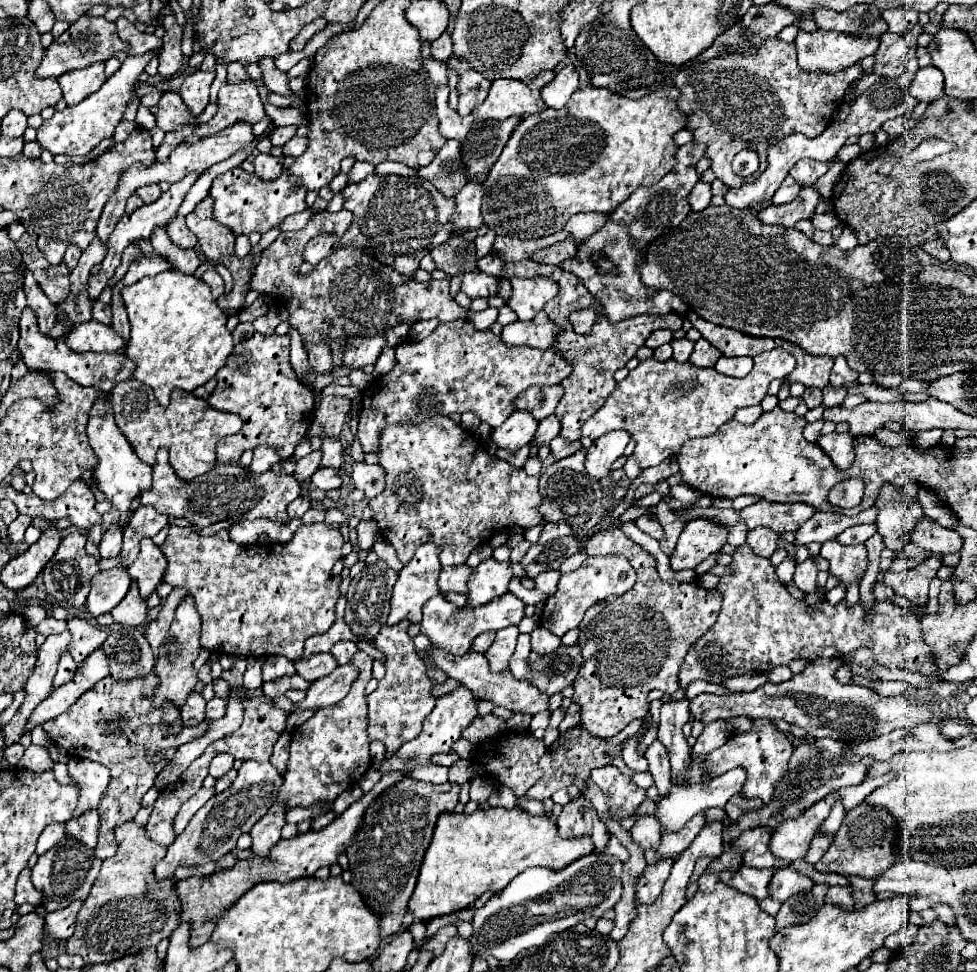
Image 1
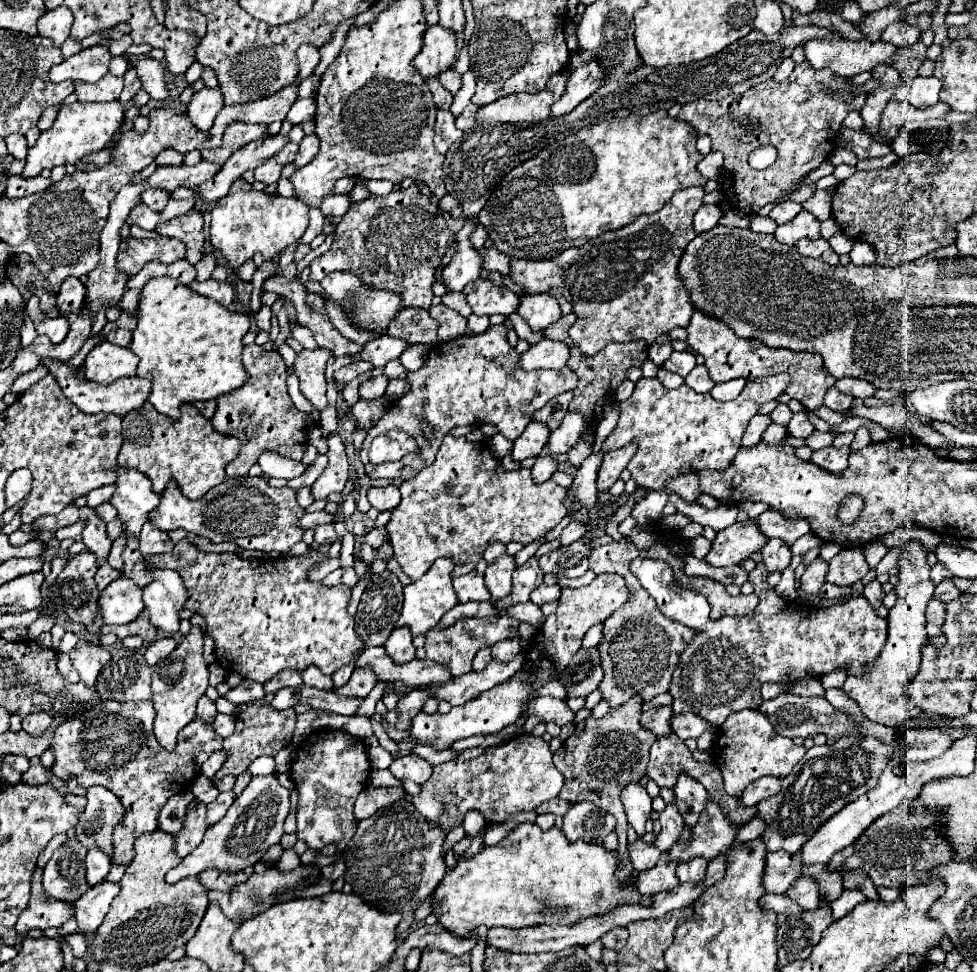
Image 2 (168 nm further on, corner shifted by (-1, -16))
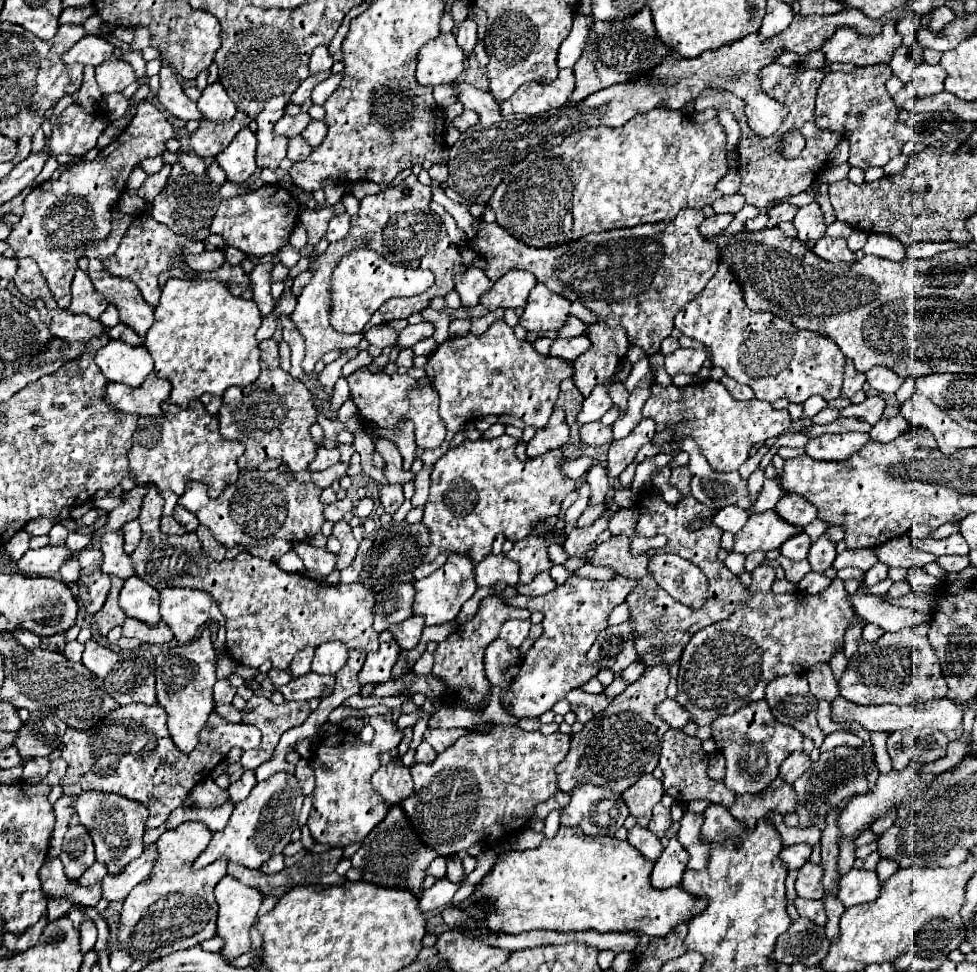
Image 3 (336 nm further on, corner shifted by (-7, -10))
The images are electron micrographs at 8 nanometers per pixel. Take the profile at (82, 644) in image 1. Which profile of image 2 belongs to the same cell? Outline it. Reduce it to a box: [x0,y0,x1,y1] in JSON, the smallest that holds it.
[70,640,110,686]

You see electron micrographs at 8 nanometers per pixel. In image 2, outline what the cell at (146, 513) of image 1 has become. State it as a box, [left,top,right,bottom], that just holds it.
[140,522,174,554]

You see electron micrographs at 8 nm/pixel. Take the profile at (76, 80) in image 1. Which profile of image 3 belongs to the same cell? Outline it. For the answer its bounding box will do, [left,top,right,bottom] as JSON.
[96,58,136,96]

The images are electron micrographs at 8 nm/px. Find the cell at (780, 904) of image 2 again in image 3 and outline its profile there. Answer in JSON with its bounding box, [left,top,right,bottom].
[794,896,826,926]

